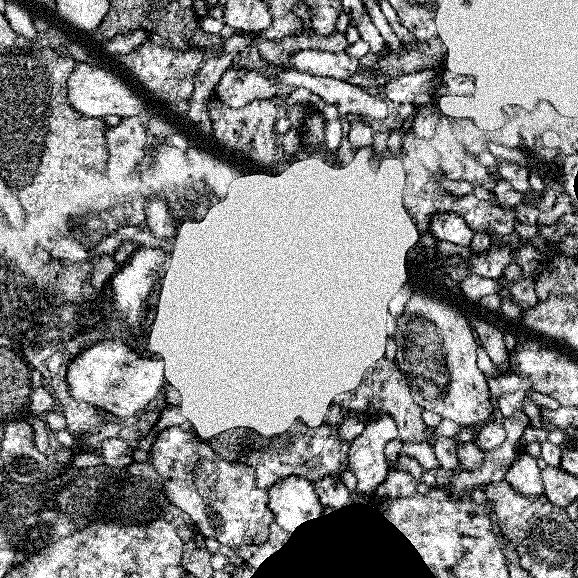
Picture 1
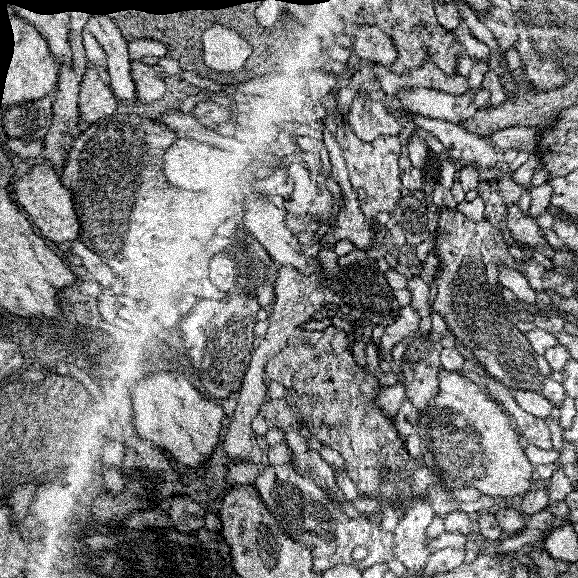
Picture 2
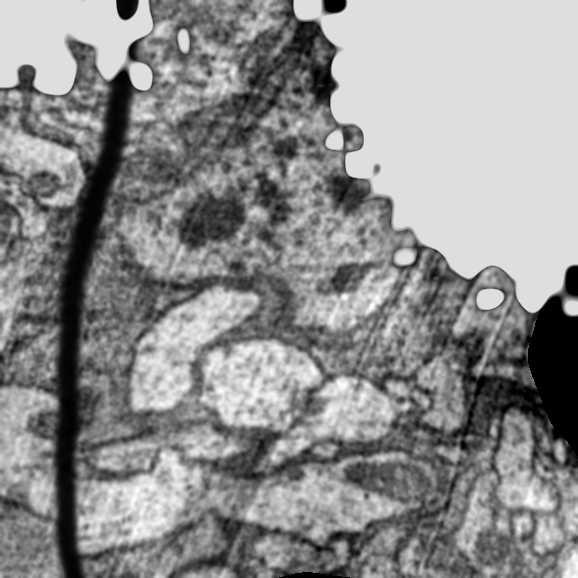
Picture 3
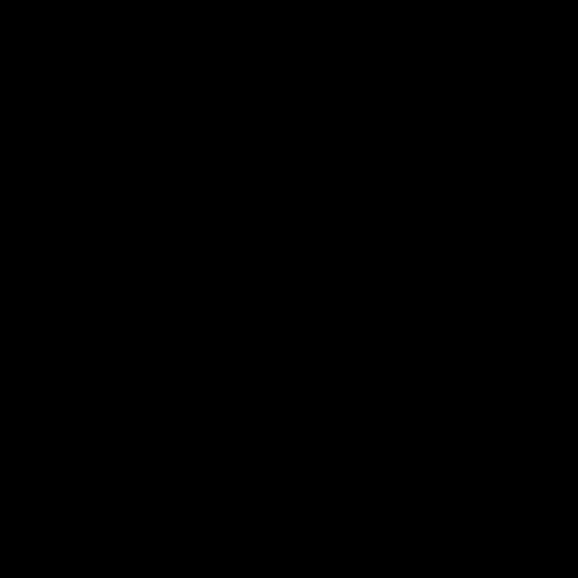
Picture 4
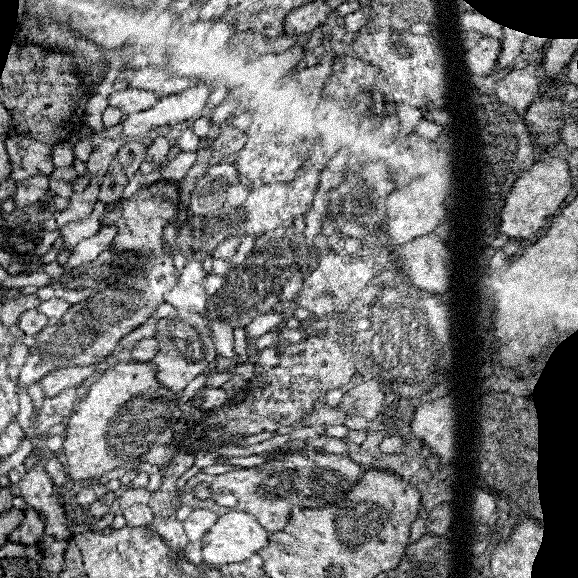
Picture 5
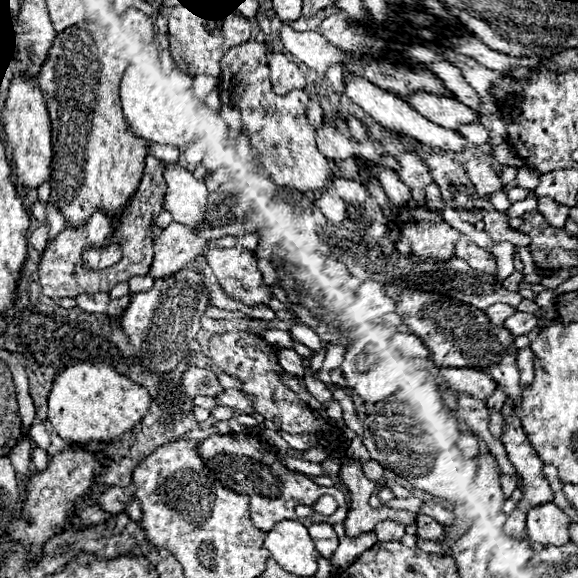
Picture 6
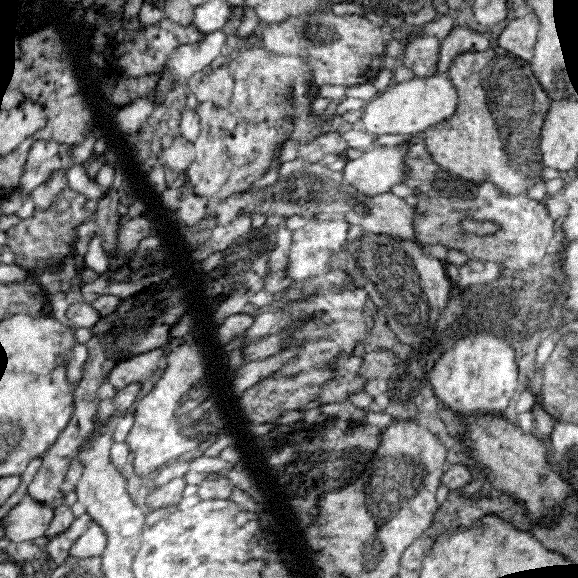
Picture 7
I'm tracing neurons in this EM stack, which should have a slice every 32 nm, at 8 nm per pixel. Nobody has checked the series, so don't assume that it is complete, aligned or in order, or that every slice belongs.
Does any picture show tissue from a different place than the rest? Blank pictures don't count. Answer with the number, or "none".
3

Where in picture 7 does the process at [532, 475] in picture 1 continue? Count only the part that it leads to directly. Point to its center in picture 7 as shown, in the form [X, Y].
[92, 543]

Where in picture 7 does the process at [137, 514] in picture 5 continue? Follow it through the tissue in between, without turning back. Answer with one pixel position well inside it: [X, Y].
[214, 487]

